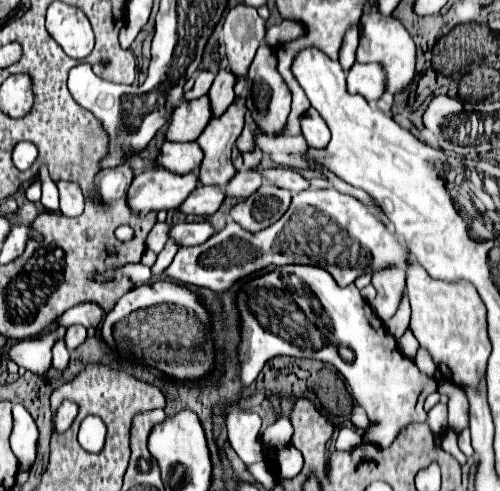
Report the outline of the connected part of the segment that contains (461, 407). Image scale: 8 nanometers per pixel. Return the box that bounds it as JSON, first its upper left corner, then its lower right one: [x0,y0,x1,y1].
[439,378,469,432]

